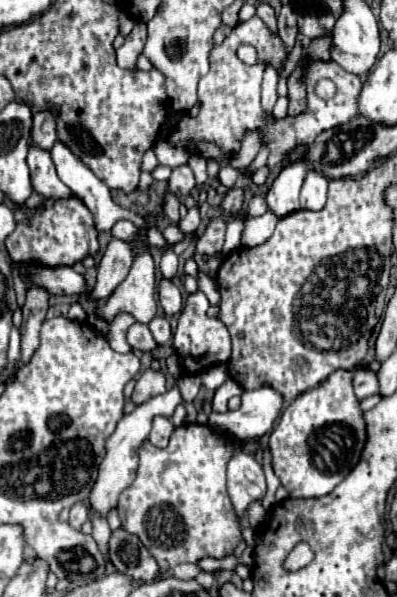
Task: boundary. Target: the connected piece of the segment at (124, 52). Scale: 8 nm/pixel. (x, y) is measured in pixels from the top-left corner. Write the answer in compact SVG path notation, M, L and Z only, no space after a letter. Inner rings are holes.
M136 23L132 33L126 37L124 45L116 51L118 65L124 69L134 69L136 59L144 49L144 43L146 43L146 23Z

